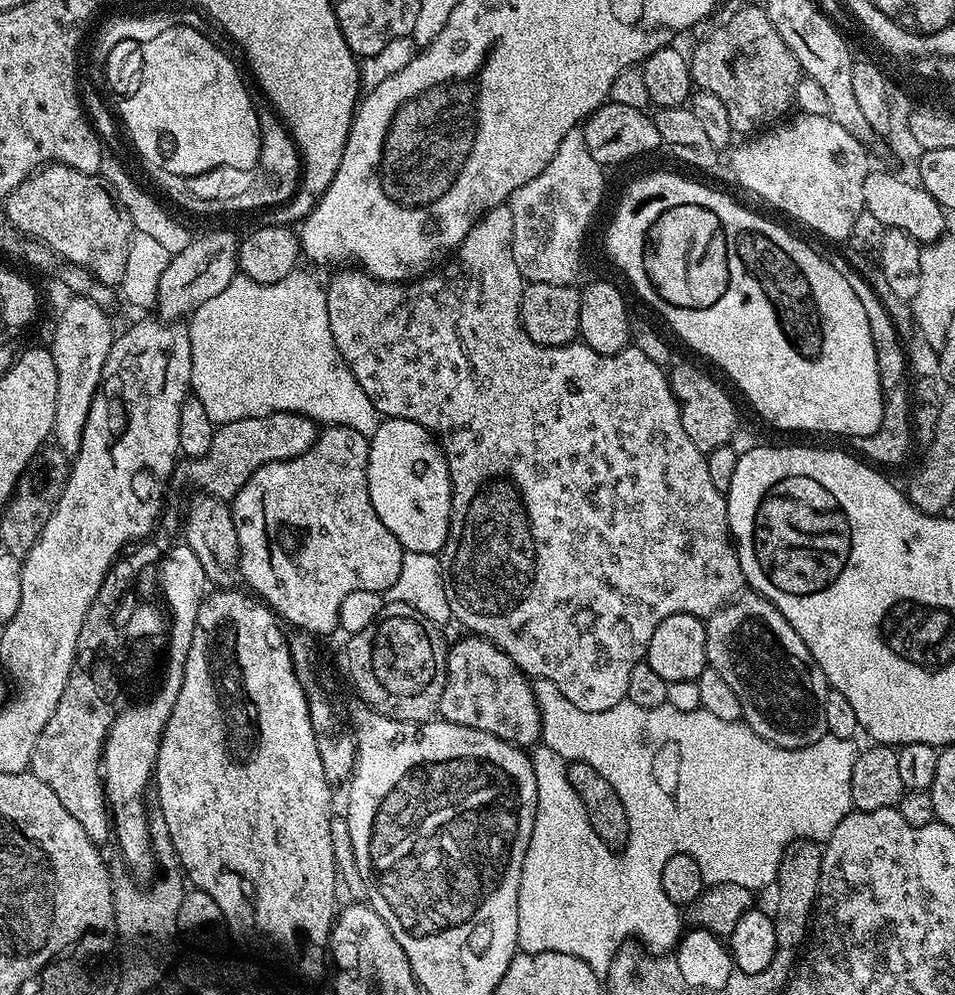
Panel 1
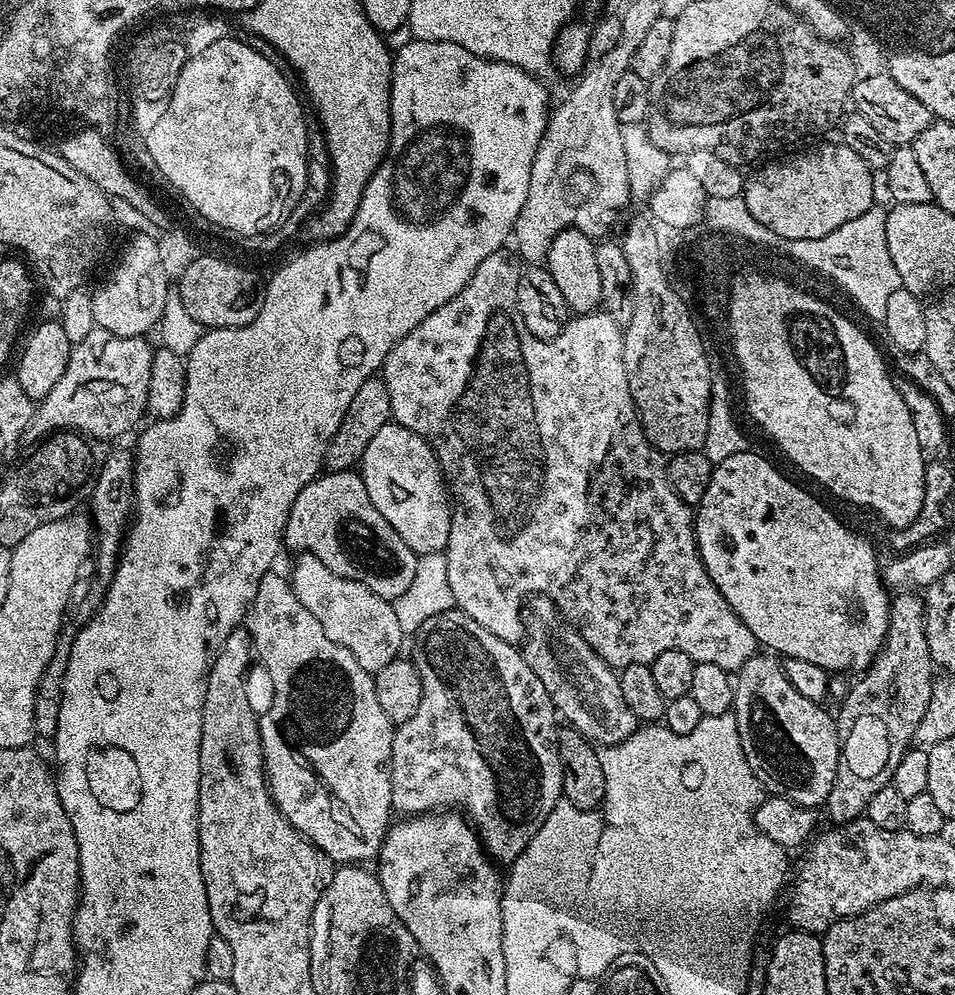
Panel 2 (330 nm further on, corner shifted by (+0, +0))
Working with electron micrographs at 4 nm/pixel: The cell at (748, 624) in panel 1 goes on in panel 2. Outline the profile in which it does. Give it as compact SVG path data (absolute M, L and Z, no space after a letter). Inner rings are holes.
M764 655L768 656L751 656L734 676L736 689L731 713L738 722L738 738L742 738L746 762L750 762L756 772L756 783L765 793L781 796L803 808L819 809L837 787L836 771L842 768L836 721L833 713L827 712L827 707L810 702L810 698L802 698L802 694L790 686L790 678L786 678L779 655Z

